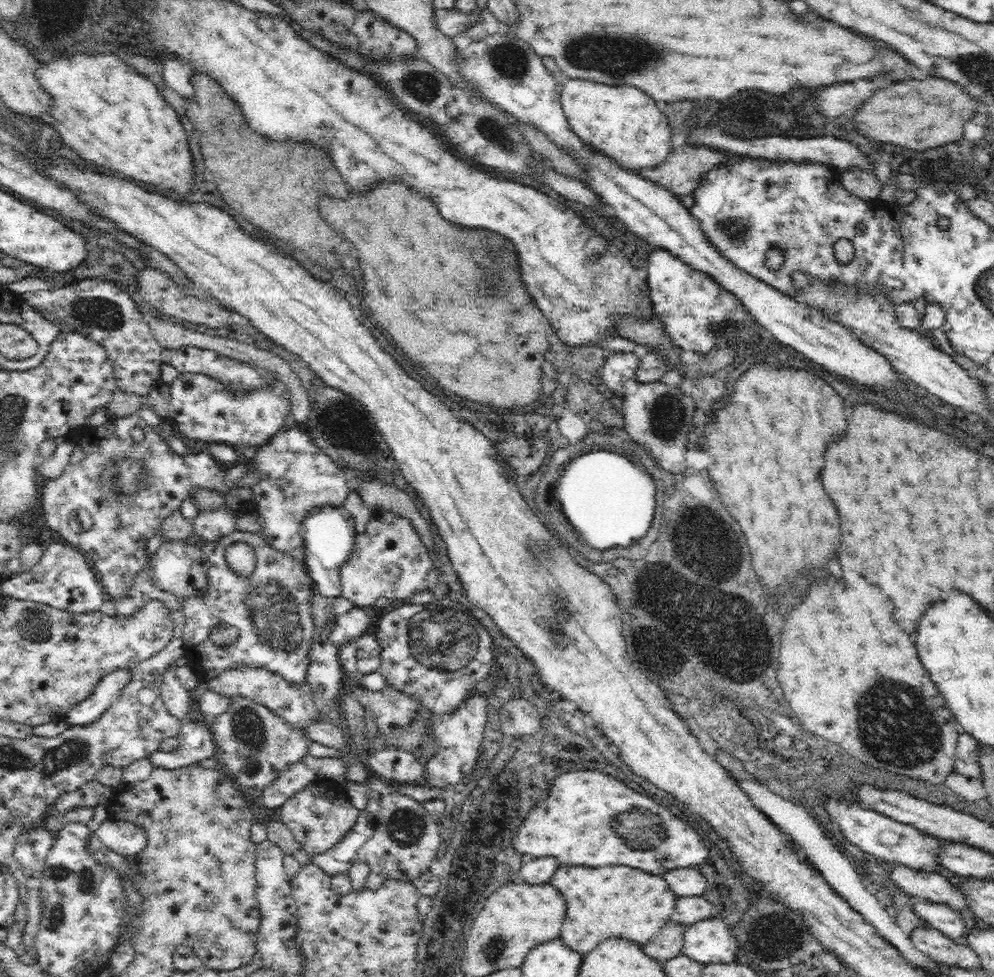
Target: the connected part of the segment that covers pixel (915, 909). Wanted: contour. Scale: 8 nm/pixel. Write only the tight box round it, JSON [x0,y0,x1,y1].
[910,895,965,944]

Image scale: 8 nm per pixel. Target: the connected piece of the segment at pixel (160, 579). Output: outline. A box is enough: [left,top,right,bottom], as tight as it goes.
[148,539,209,610]

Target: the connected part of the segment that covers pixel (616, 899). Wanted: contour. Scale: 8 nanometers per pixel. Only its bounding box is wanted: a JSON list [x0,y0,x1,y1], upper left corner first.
[550,868,676,956]

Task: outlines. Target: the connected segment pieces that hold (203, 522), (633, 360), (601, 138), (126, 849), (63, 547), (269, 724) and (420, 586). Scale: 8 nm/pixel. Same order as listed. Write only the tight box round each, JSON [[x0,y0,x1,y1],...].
[[191,511,235,545],[601,353,641,398],[561,79,673,169],[95,817,148,859],[2,542,107,613],[212,696,309,796],[340,514,438,611]]

